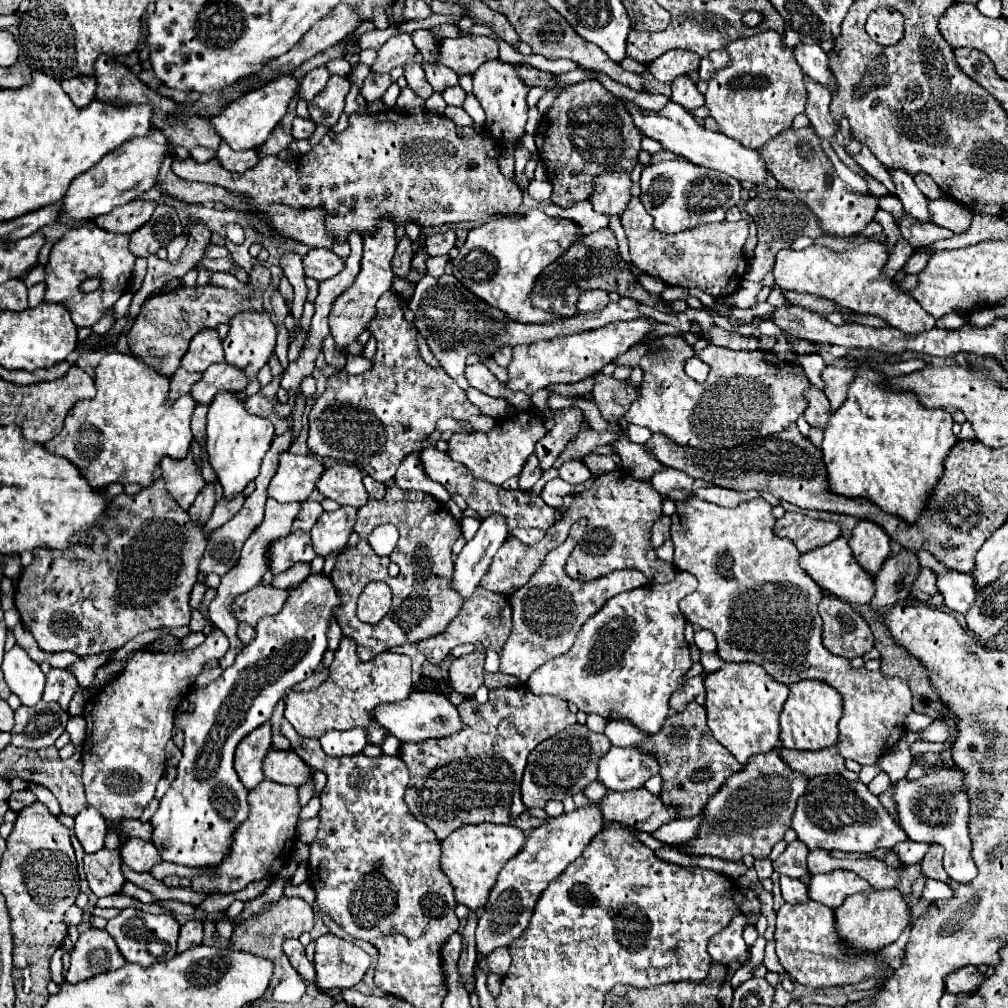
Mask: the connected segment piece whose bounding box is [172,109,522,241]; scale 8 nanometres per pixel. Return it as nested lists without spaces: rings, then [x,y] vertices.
[[[388,109],[384,113],[378,113],[378,115],[366,115],[366,113],[352,113],[350,115],[350,125],[346,131],[342,131],[336,139],[332,139],[330,135],[326,135],[318,145],[314,145],[306,155],[302,157],[290,157],[290,159],[280,159],[280,157],[262,157],[258,161],[258,165],[254,165],[252,169],[244,171],[244,173],[232,173],[228,169],[222,167],[222,163],[218,159],[212,159],[208,163],[196,163],[194,159],[188,159],[188,161],[174,161],[172,163],[172,171],[186,179],[186,181],[200,181],[200,183],[214,183],[214,185],[220,185],[220,187],[226,187],[234,193],[242,193],[246,195],[254,209],[264,209],[266,203],[284,203],[284,205],[292,205],[292,207],[324,207],[328,211],[328,229],[332,229],[334,237],[336,239],[346,239],[346,233],[348,231],[358,231],[360,235],[364,233],[370,233],[374,229],[374,221],[378,217],[386,217],[386,215],[392,215],[392,219],[398,223],[398,225],[404,225],[408,221],[416,221],[420,227],[434,227],[434,225],[442,225],[442,223],[462,223],[462,221],[486,221],[486,217],[494,215],[494,213],[502,213],[502,215],[520,215],[520,205],[522,205],[522,189],[518,187],[518,183],[510,177],[504,177],[500,173],[500,167],[497,159],[489,158],[484,145],[482,145],[482,139],[480,135],[474,135],[472,139],[462,139],[458,137],[456,133],[456,123],[450,121],[446,115],[436,115],[436,113],[420,113],[420,115],[410,115],[410,113],[400,113],[400,111],[394,111],[394,109]]]

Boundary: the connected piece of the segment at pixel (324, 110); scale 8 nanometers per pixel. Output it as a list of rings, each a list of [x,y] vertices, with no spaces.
[[[332,75],[328,85],[324,87],[322,93],[316,95],[316,101],[312,101],[310,105],[310,117],[312,121],[320,123],[320,125],[336,125],[338,117],[344,111],[344,99],[350,91],[350,81],[348,77],[340,77],[340,75]]]

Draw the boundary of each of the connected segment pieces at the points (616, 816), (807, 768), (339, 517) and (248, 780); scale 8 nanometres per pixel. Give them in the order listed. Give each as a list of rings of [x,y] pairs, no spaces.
[[[646,787],[622,793],[608,791],[600,801],[600,809],[606,821],[632,825],[646,833],[652,833],[678,817],[676,805],[666,805],[662,797],[650,793]]]
[[[836,745],[820,749],[820,751],[798,751],[798,749],[780,749],[780,755],[788,761],[788,765],[810,777],[828,775],[828,773],[842,773],[846,769],[844,757],[838,753]]]
[[[342,505],[338,511],[332,513],[324,511],[320,515],[320,521],[316,521],[316,525],[310,531],[316,553],[328,557],[330,553],[344,549],[354,529],[354,521],[356,521],[354,507]]]
[[[266,721],[264,725],[254,729],[248,737],[244,737],[240,747],[236,749],[234,767],[246,789],[254,789],[264,779],[262,759],[272,745],[270,739],[272,739],[272,723]]]

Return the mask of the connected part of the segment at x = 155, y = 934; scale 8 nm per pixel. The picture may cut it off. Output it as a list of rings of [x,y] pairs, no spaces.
[[[122,909],[118,917],[110,919],[106,931],[116,941],[120,953],[128,963],[136,963],[140,967],[150,967],[156,961],[172,959],[176,955],[176,939],[180,931],[180,923],[174,915],[150,915],[142,909]]]

